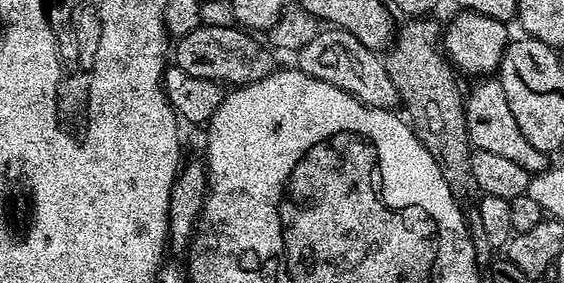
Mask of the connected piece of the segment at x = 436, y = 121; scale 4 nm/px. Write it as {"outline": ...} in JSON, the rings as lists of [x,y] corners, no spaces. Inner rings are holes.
{"outline":[[[413,16],[405,20],[402,26],[400,23],[383,59],[391,83],[397,89],[400,105],[405,106],[404,113],[409,125],[417,133],[417,139],[423,148],[427,148],[427,152],[431,152],[431,156],[435,156],[435,164],[439,164],[443,180],[447,180],[453,191],[461,192],[471,182],[471,147],[465,119],[465,99],[463,90],[457,87],[458,71],[441,47],[442,23],[432,22],[431,19],[429,16]]]}

